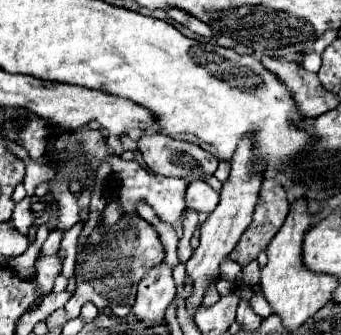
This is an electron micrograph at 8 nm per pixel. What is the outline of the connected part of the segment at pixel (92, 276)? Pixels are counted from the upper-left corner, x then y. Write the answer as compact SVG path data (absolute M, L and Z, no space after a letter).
M123 217L113 227L107 227L103 231L99 231L97 227L89 235L89 241L81 249L79 259L75 263L77 289L65 305L69 319L79 315L79 309L85 301L93 301L95 305L99 305L99 309L111 309L119 317L125 317L131 311L133 297L141 277L145 277L149 269L157 267L163 261L163 257L165 253L159 235L141 217Z

